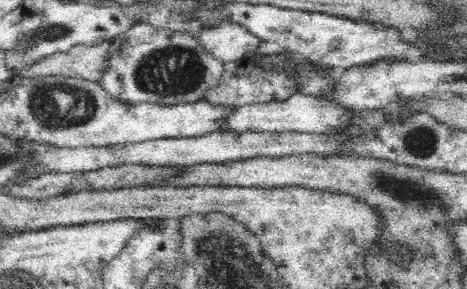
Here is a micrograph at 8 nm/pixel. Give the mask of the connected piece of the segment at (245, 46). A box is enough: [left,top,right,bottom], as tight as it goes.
[193,23,263,64]

